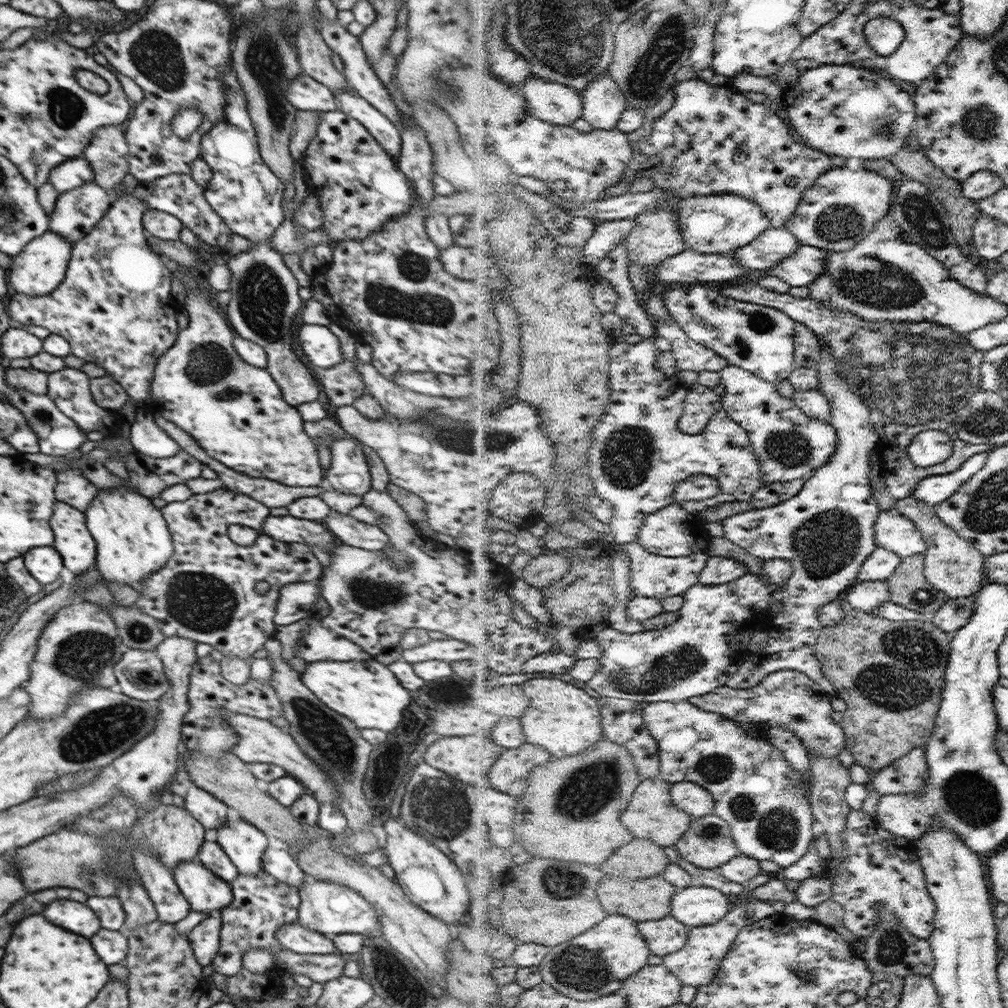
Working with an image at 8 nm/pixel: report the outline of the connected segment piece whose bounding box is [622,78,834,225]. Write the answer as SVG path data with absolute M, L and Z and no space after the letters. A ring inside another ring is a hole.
M695 78L680 82L674 87L674 92L673 107L655 120L650 137L643 136L641 143L634 143L636 157L624 171L622 182L652 178L657 187L680 193L702 196L738 193L752 197L764 207L770 219L779 220L787 225L796 215L806 191L814 187L814 183L824 173L834 168L830 153L798 143L792 138L790 126L784 118L778 116L776 105L758 103L740 91L733 81L716 86L706 80Z

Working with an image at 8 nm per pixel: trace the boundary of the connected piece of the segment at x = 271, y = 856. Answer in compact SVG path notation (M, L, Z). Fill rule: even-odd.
M266 847L266 851L262 853L262 869L268 874L274 875L278 881L296 888L307 879L293 854L286 850Z

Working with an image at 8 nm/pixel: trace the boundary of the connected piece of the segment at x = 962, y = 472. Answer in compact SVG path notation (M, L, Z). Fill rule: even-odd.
M980 452L966 460L966 463L958 471L930 475L928 478L918 482L913 498L934 508L938 504L945 503L946 500L950 499L950 496L955 495L961 489L966 480L972 479L974 475L981 471L987 459L988 453Z

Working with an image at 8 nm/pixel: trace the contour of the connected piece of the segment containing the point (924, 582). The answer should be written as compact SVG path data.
M922 554L904 559L889 584L892 602L920 613L934 614L949 599L944 592L930 584L925 575L925 556Z

